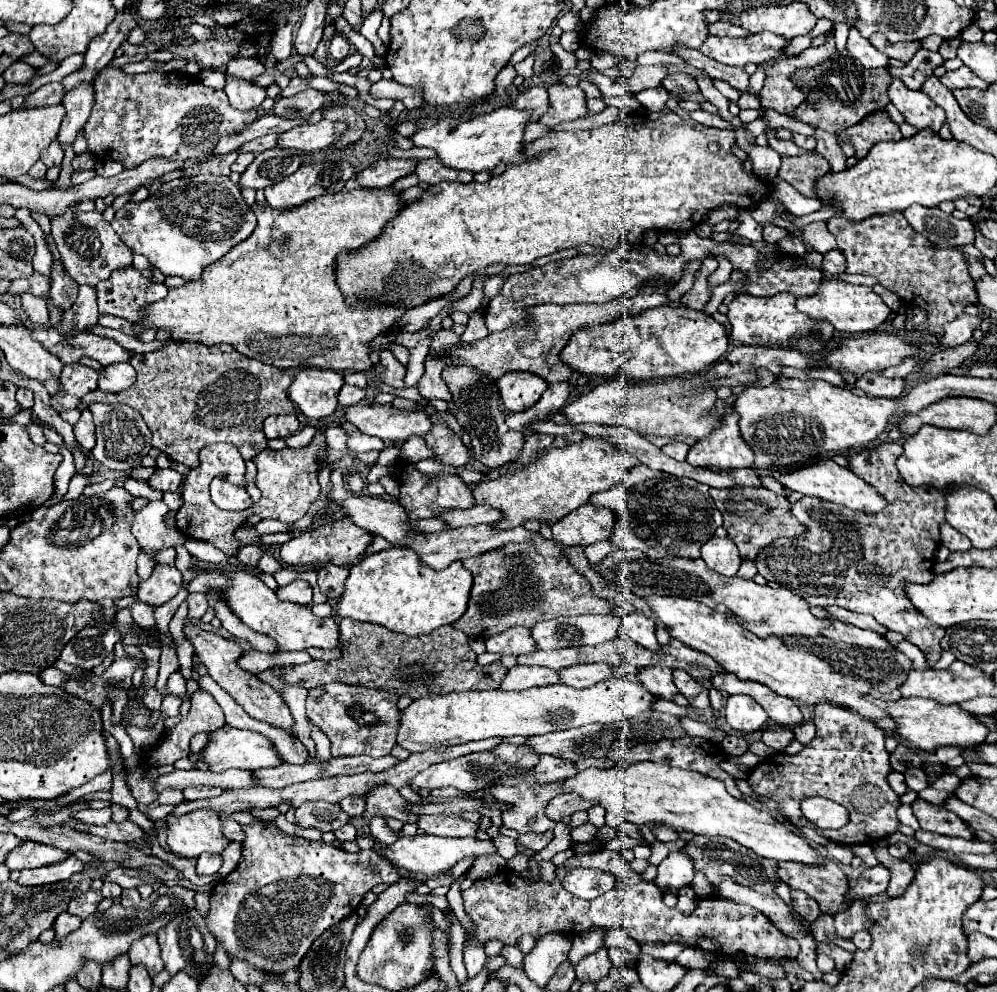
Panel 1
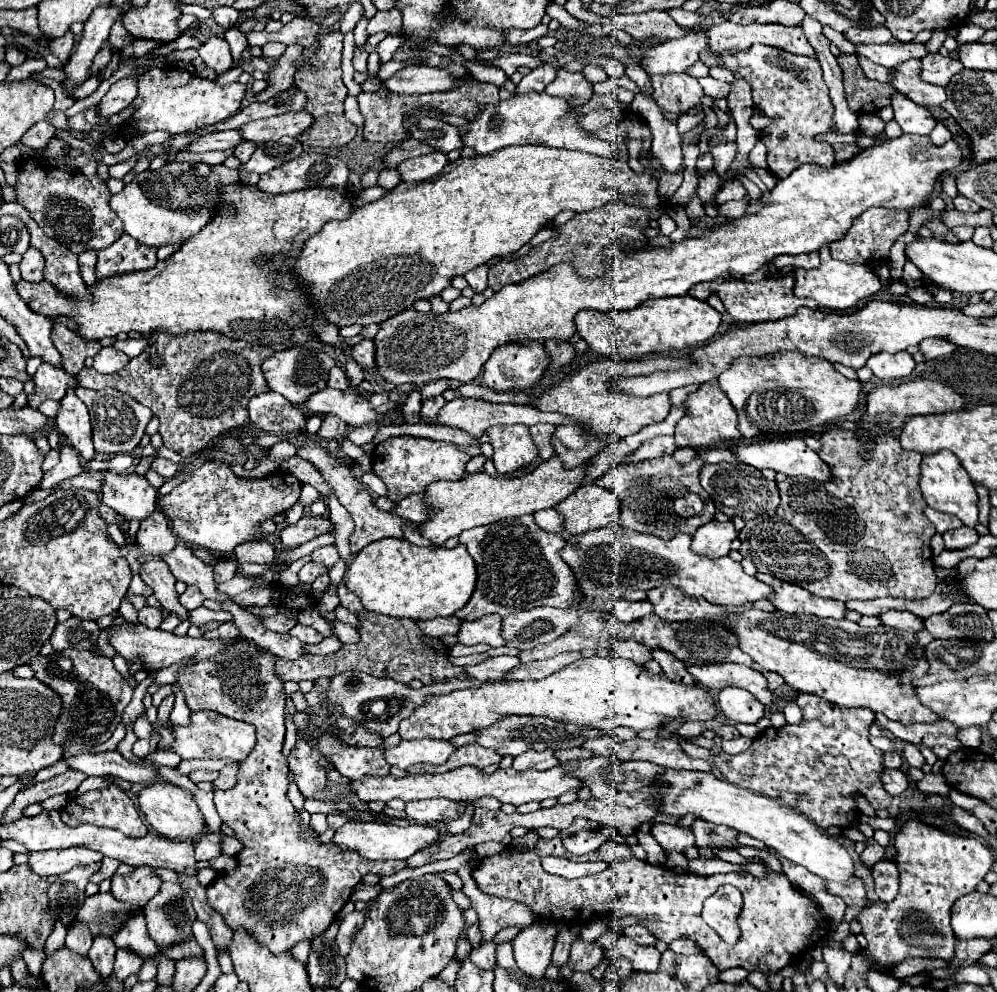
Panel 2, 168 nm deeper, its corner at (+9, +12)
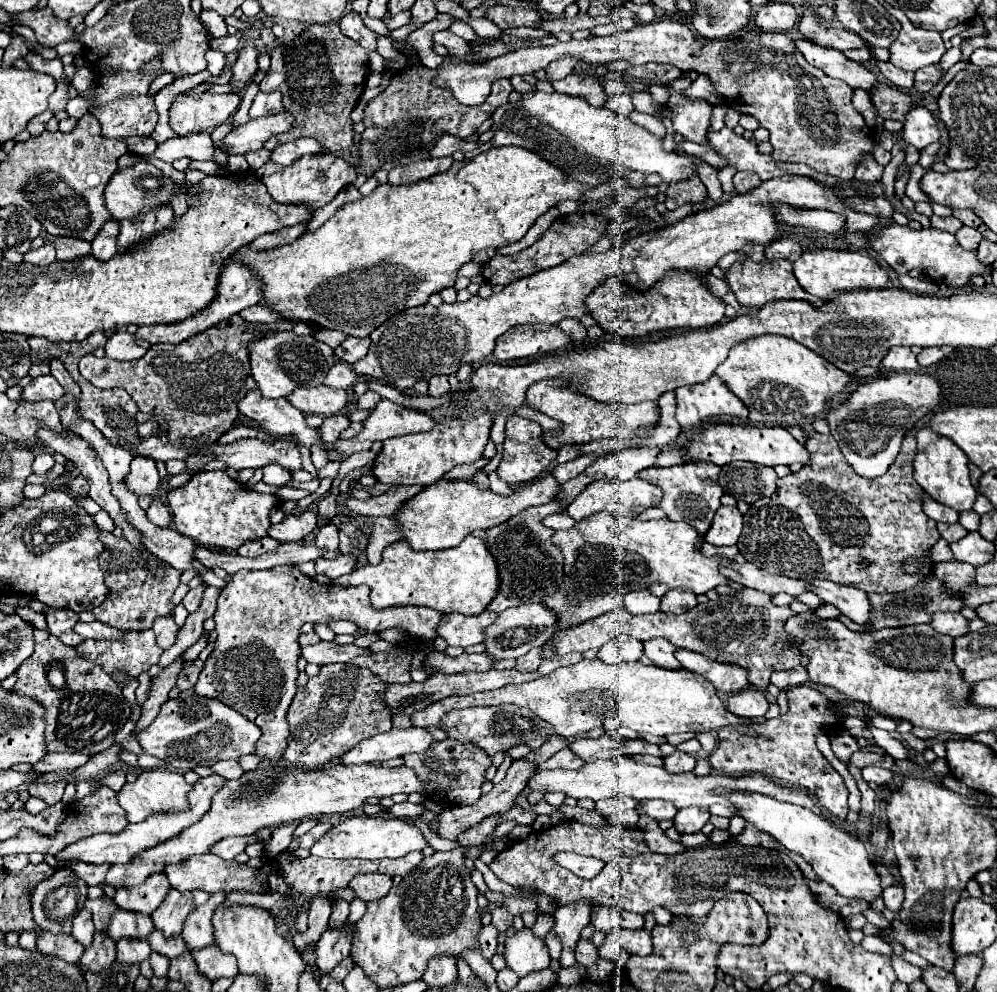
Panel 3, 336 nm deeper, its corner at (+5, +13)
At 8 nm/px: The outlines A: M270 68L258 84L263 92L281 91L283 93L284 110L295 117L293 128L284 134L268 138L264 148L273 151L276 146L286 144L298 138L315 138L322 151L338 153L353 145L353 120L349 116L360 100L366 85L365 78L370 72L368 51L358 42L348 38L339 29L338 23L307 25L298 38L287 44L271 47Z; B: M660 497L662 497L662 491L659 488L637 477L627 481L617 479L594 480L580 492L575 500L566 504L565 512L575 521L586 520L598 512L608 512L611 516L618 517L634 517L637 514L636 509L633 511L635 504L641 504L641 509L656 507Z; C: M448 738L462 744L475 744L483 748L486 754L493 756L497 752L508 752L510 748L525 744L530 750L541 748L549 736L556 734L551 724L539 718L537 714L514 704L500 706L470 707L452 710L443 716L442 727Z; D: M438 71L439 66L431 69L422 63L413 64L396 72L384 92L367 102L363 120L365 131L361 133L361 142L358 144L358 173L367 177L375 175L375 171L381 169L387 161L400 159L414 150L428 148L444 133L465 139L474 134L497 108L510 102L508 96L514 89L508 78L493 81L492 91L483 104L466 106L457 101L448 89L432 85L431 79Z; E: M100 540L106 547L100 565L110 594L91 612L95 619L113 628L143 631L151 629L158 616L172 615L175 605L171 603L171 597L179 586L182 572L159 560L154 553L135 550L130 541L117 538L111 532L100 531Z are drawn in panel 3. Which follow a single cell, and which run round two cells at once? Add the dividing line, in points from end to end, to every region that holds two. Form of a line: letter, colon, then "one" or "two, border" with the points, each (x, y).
A: one
B: one
C: one
D: one
E: one

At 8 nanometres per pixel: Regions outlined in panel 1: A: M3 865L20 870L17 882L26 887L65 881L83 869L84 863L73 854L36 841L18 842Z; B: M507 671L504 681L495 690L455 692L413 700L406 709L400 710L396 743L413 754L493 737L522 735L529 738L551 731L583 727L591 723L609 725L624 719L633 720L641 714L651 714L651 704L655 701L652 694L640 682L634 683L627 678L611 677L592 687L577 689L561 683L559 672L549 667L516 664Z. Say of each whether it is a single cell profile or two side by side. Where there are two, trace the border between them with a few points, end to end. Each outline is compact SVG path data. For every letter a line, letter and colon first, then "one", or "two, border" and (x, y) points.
A: two, border (69, 856), (59, 862), (20, 870)
B: two, border (560, 683), (532, 686), (518, 690), (498, 688)

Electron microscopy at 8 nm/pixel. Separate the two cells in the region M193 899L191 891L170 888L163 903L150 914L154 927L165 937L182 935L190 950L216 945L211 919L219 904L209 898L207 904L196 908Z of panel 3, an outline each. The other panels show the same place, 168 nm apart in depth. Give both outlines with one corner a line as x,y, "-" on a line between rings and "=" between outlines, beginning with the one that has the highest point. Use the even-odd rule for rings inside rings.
170,888
163,903
150,914
154,927
165,937
182,935
185,919
193,909
196,909
193,899
191,891
179,892
175,888
=
211,898
207,904
203,904
187,916
182,930
182,938
185,939
190,950
201,949
209,945
216,945
214,928
212,928
212,913
217,908
217,902

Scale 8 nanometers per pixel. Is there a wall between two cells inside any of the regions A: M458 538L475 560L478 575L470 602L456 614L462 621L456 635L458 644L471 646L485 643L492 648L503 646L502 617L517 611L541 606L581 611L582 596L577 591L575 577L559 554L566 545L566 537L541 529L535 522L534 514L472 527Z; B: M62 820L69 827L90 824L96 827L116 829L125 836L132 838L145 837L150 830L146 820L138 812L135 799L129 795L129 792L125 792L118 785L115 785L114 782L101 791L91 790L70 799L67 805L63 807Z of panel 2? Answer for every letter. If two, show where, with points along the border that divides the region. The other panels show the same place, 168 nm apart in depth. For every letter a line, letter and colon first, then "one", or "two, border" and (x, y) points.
A: two, border (501, 618), (497, 613), (489, 613), (480, 618), (467, 619), (462, 622)
B: one

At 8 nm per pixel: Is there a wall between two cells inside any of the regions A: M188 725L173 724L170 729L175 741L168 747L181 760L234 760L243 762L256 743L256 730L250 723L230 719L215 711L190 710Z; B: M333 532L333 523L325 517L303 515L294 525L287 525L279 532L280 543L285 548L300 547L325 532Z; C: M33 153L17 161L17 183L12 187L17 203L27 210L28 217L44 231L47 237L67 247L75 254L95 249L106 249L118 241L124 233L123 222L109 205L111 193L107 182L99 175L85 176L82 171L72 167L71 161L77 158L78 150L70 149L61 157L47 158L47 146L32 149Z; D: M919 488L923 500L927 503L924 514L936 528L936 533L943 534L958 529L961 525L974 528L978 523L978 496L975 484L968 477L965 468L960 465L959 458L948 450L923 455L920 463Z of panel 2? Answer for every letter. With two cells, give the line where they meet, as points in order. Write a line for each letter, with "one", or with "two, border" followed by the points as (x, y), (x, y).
A: one
B: one
C: one
D: two, border (927, 506), (953, 514), (963, 524)

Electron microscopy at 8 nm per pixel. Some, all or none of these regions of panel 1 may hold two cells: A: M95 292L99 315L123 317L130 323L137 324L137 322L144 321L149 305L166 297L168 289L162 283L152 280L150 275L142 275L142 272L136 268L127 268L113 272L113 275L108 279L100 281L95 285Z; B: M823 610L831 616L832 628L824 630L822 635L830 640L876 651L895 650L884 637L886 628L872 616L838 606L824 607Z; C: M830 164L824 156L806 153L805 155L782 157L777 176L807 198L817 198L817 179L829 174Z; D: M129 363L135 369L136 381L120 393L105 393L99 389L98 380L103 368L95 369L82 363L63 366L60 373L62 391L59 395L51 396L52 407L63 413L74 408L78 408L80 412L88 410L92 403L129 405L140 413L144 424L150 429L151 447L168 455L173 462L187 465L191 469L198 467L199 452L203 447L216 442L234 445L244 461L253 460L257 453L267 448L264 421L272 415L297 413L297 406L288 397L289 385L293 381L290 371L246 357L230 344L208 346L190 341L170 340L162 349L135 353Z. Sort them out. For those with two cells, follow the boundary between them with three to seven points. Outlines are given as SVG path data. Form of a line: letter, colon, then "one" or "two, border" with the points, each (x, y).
A: one
B: two, border (831, 618), (835, 617), (841, 622), (871, 629), (883, 636)
C: one
D: two, border (98, 388), (89, 390), (80, 399), (78, 407)

